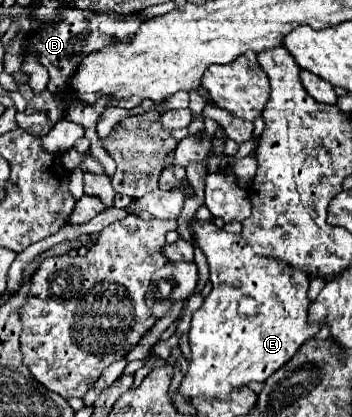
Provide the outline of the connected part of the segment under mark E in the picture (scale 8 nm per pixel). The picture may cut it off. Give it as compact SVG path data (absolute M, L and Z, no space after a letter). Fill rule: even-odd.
M188 221L188 231L192 235L192 241L204 251L208 265L210 265L210 281L212 291L204 299L204 305L194 311L192 323L190 323L190 349L192 357L188 361L188 369L182 377L182 383L178 387L178 393L190 401L198 395L208 399L228 399L228 395L234 389L246 387L252 381L264 383L272 373L276 373L282 365L290 361L290 357L300 349L300 345L308 339L312 339L322 325L308 323L308 283L304 271L298 271L294 267L288 267L286 263L258 257L248 243L240 235L228 233L224 229L218 229L212 221ZM252 297L256 301L256 313L240 313L240 299Z

